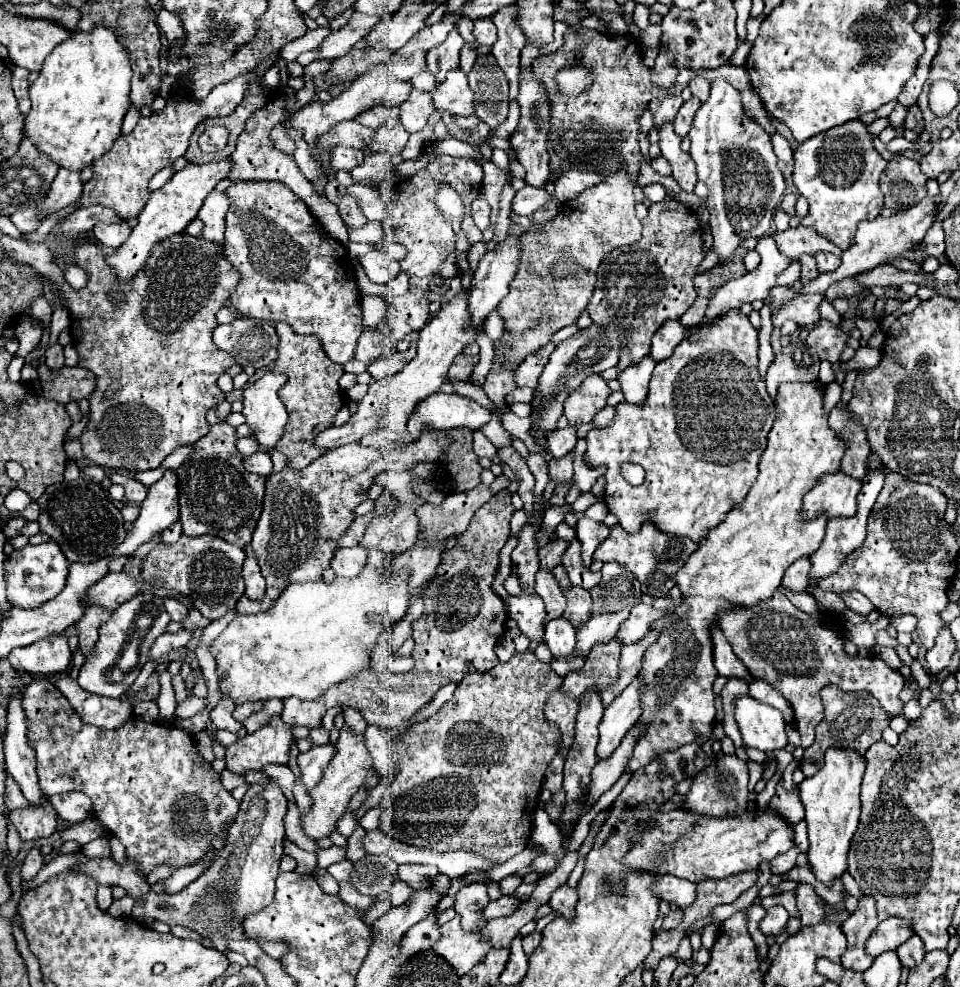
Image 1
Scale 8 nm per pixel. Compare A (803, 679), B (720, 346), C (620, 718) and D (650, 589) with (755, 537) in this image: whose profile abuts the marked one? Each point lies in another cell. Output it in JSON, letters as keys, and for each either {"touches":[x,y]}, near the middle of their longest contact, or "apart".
{"A":{"touches":[742,607]},"B":{"touches":[753,481]},"C":{"touches":[640,699]},"D":{"touches":[685,563]}}

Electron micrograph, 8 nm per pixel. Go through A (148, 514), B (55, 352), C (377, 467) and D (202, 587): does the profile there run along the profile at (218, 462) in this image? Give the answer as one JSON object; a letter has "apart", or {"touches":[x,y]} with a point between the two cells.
{"A":{"touches":[178,494]},"B":"apart","C":{"touches":[261,511]},"D":{"touches":[215,536]}}

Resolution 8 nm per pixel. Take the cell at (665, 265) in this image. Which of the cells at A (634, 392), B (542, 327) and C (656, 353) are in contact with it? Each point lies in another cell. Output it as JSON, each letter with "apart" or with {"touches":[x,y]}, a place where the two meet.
{"A":{"touches":[635,363]},"B":{"touches":[605,257]},"C":{"touches":[657,330]}}

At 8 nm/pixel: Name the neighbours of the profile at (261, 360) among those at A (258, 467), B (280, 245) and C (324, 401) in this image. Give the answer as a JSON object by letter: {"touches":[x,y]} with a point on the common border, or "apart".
{"A":"apart","B":{"touches":[256,318]},"C":{"touches":[276,344]}}

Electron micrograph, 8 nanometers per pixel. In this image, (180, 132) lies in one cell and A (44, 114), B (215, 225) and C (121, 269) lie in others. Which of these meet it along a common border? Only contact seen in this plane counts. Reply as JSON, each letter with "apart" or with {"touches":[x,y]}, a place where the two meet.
{"A":{"touches":[108,150]},"B":"apart","C":{"touches":[145,204]}}

